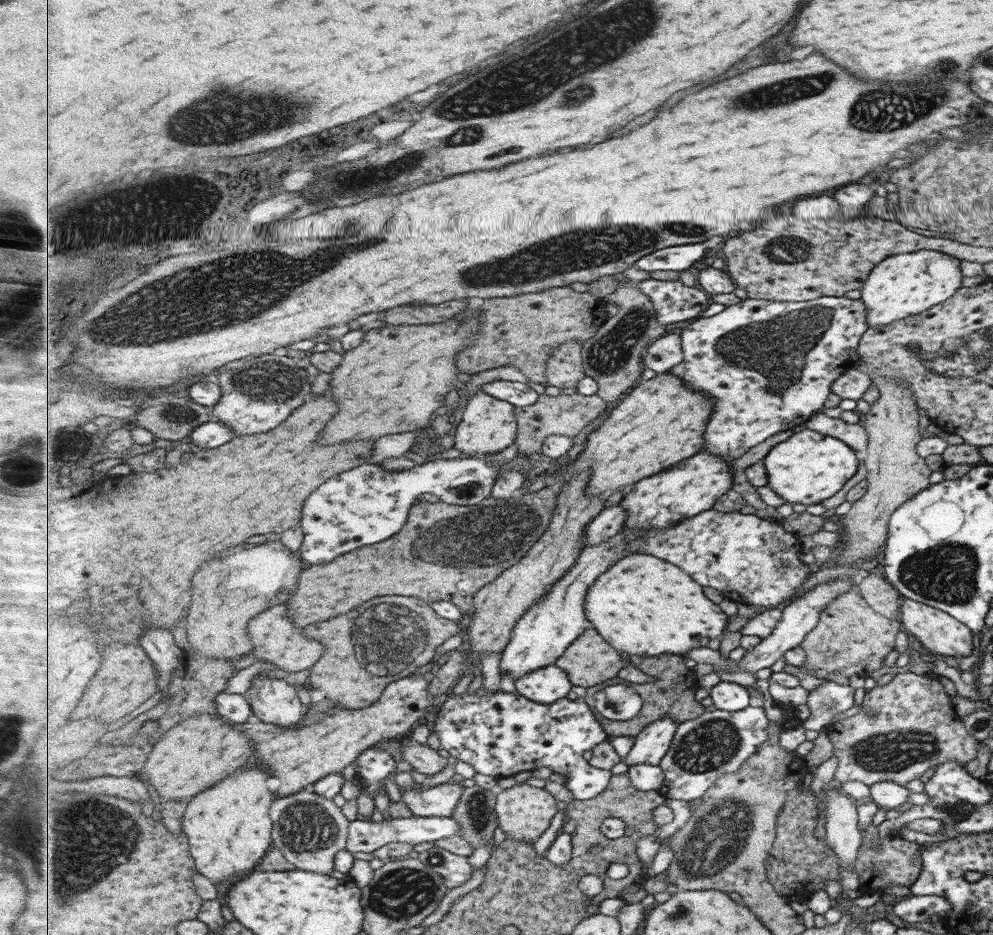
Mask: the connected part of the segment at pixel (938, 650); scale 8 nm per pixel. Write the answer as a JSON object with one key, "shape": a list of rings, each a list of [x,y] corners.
{"shape":[[[905,598],[902,600],[898,612],[901,614],[899,622],[902,624],[902,630],[917,639],[921,645],[931,652],[932,657],[936,655],[953,656],[960,660],[971,654],[973,633],[951,615]]]}

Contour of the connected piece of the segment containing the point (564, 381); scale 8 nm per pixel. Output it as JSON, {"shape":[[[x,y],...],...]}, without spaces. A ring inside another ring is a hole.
{"shape":[[[577,340],[564,342],[562,346],[555,348],[547,362],[546,386],[576,388],[586,376],[581,352],[583,344]]]}

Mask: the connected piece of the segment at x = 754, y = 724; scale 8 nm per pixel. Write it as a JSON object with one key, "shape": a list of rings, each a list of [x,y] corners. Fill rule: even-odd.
{"shape":[[[749,705],[737,712],[716,709],[679,724],[673,744],[661,760],[666,784],[660,793],[666,799],[685,802],[705,797],[705,792],[721,776],[741,770],[751,754],[769,740],[769,722],[765,708]]]}

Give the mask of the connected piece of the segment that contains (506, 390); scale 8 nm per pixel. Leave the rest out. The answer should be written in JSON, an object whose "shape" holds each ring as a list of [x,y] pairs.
{"shape":[[[495,380],[489,384],[483,384],[479,390],[492,398],[514,404],[516,407],[531,406],[540,400],[539,392],[523,382]]]}

